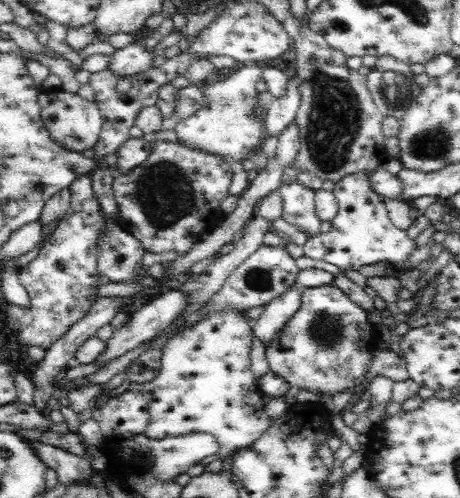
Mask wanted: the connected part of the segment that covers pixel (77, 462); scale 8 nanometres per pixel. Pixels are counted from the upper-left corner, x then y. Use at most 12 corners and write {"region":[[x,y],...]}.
{"region":[[19,437],[60,482],[89,477],[88,459],[62,447]]}

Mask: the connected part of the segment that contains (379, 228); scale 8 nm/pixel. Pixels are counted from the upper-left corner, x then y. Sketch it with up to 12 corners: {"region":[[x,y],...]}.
{"region":[[369,172],[335,183],[338,214],[304,255],[340,272],[404,267],[419,247]]}

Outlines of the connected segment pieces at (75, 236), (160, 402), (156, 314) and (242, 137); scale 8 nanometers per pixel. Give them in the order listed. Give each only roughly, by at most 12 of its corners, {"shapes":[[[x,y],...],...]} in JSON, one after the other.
{"shapes":[[[87,175],[24,268],[6,326],[48,351],[99,297],[108,221]],[[248,310],[208,312],[141,384],[150,438],[204,432],[217,462],[271,426]],[[178,289],[138,306],[91,363],[104,366],[172,324]],[[265,64],[239,65],[204,87],[208,106],[175,131],[220,158],[257,150],[256,84]]]}

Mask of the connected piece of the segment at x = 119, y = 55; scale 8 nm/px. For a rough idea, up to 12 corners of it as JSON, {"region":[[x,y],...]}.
{"region":[[146,42],[109,55],[105,70],[119,79],[148,70]]}

